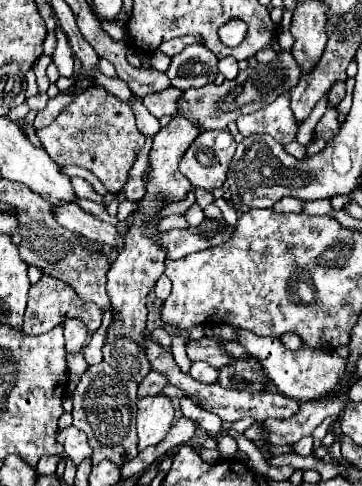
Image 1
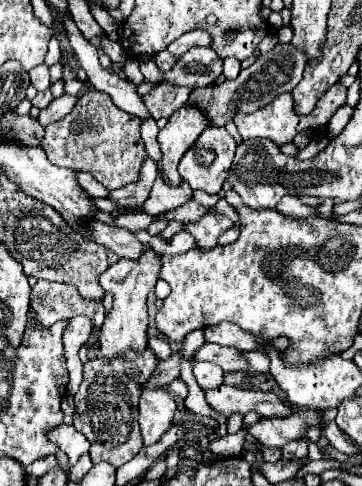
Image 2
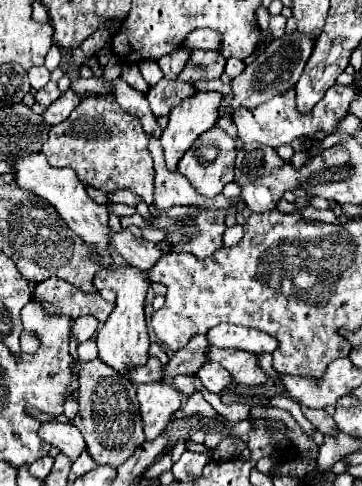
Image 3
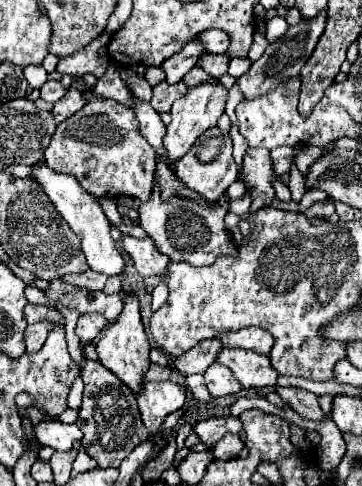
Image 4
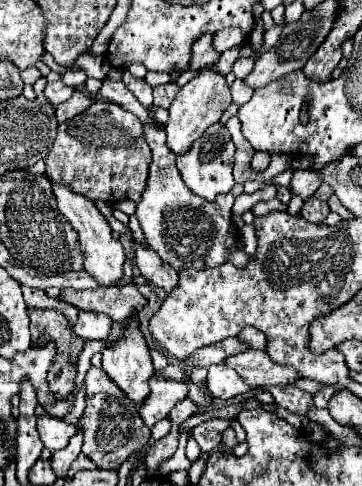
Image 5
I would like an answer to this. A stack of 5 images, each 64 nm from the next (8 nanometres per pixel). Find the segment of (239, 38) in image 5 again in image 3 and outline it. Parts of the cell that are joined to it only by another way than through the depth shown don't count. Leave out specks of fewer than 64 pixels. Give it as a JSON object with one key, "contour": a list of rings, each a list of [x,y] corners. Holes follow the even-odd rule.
{"contour":[[[208,28],[194,30],[184,40],[184,48],[194,48],[194,50],[198,50],[198,48],[220,50],[220,46],[222,46],[222,34],[216,30],[208,30]]]}

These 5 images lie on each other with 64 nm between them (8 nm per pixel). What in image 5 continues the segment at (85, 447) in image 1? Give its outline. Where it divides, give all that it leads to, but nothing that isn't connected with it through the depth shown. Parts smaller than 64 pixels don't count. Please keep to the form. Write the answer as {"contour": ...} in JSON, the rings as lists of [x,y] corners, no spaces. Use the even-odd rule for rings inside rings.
{"contour":[[[44,414],[38,418],[38,432],[44,442],[44,448],[56,452],[56,450],[66,448],[68,440],[76,434],[76,426],[68,426],[66,422]]]}

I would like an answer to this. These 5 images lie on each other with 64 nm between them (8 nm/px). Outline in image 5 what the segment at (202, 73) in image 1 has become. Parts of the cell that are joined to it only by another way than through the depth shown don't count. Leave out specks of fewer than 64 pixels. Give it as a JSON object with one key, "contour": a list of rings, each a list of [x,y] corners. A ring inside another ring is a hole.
{"contour":[[[250,42],[246,44],[246,48],[244,48],[244,46],[234,46],[234,48],[226,50],[226,52],[220,56],[220,60],[214,64],[214,70],[228,74],[228,72],[232,70],[232,64],[234,64],[238,58],[242,58],[242,56],[252,56],[252,54],[254,54],[254,50],[252,50],[252,44],[250,44]]]}

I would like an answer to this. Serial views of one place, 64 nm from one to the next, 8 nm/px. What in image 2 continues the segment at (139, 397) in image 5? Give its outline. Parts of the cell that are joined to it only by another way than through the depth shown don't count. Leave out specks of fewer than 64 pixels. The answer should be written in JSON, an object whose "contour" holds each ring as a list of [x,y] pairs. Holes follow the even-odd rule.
{"contour":[[[144,252],[140,260],[126,260],[120,258],[114,266],[110,266],[100,282],[100,286],[114,296],[114,308],[106,316],[100,334],[98,334],[98,346],[100,346],[100,356],[106,360],[120,358],[124,356],[126,350],[134,352],[144,352],[148,345],[148,310],[147,297],[150,290],[154,290],[154,284],[158,280],[160,272],[160,256],[156,252]]]}

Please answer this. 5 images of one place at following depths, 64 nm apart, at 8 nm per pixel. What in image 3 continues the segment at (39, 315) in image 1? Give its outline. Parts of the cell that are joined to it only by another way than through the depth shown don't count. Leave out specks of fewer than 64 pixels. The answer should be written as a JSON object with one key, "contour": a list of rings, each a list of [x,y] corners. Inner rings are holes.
{"contour":[[[48,278],[34,288],[34,300],[40,298],[48,298],[48,314],[66,314],[72,318],[90,314],[96,316],[100,322],[108,320],[114,308],[114,304],[106,302],[100,292],[80,292],[80,288],[58,278]]]}

